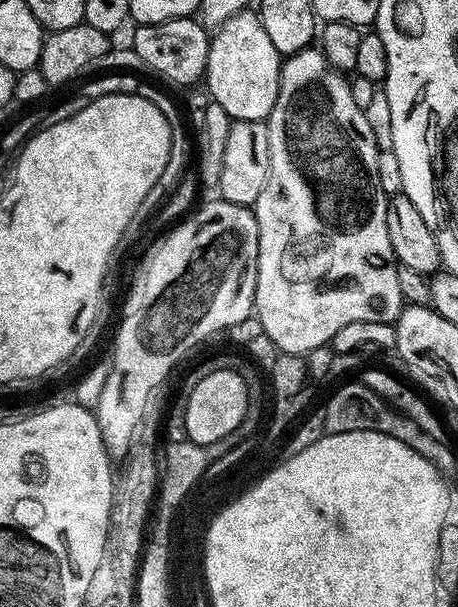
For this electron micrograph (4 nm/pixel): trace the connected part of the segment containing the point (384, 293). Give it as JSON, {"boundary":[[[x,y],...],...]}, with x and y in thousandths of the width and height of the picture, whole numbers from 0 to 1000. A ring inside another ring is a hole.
{"boundary":[[[675,79],[646,89],[627,91],[611,105],[611,143],[607,165],[585,193],[585,222],[590,224],[590,283],[572,323],[563,323],[555,351],[563,362],[563,435],[559,437],[559,501],[555,517],[568,524],[576,550],[596,562],[611,580],[670,586],[699,570],[725,562],[729,547],[755,540],[755,534],[784,530],[862,532],[886,499],[871,473],[871,445],[865,417],[852,402],[847,381],[847,326],[825,297],[825,257],[832,242],[821,241],[821,221],[812,216],[806,189],[782,171],[773,171],[773,157],[764,153],[766,133],[734,110],[716,104],[705,82]]]}

